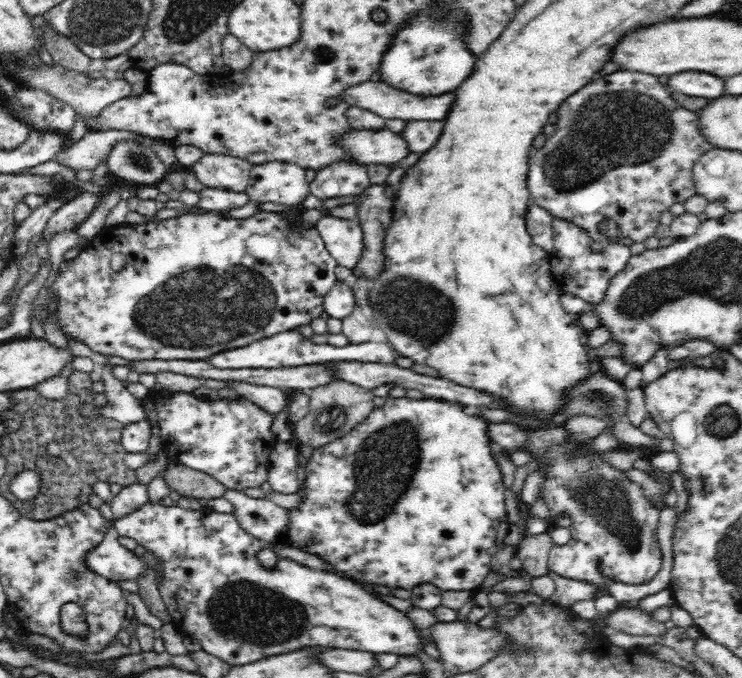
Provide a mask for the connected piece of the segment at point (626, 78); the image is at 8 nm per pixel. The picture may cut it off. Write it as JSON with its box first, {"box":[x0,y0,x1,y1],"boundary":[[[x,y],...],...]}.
{"box":[527,70,716,246],"boundary":[[[618,70],[608,74],[608,76],[600,76],[584,86],[582,90],[578,90],[576,94],[572,94],[564,106],[560,106],[558,110],[558,123],[555,124],[554,134],[546,140],[546,146],[535,150],[530,157],[530,172],[528,172],[527,187],[530,191],[532,203],[547,210],[553,217],[572,222],[573,225],[584,229],[590,236],[592,242],[604,243],[608,246],[606,236],[600,234],[598,224],[606,218],[613,218],[620,227],[620,234],[625,238],[626,242],[644,243],[649,238],[655,237],[656,228],[660,224],[660,216],[666,210],[676,204],[683,203],[691,196],[697,194],[694,181],[694,166],[699,162],[699,158],[706,154],[709,150],[716,148],[712,143],[706,141],[704,133],[700,131],[700,120],[696,112],[690,112],[686,108],[682,108],[680,104],[676,104],[676,100],[672,98],[672,90],[668,86],[662,86],[652,74],[638,74],[632,70]]]}

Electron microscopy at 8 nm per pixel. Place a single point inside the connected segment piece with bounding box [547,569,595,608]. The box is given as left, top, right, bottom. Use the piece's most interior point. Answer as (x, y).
(568, 591)

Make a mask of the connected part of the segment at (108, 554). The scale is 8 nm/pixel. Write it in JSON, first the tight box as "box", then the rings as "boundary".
{"box":[84,519,146,582],"boundary":[[[116,519],[110,522],[102,542],[84,556],[84,563],[90,571],[120,582],[136,581],[146,570],[143,557],[138,557],[134,551],[127,550],[118,543],[118,531],[115,527]]]}

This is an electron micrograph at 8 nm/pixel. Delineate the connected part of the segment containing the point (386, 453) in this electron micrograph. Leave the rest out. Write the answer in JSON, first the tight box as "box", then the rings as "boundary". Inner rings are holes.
{"box":[279,396,511,591],"boundary":[[[388,396],[384,406],[375,408],[368,418],[365,418],[354,430],[351,430],[348,434],[345,434],[342,438],[336,439],[334,442],[327,444],[326,446],[314,449],[312,457],[307,460],[307,465],[305,467],[306,471],[306,498],[298,510],[290,511],[289,513],[289,534],[283,540],[279,541],[280,543],[290,545],[291,547],[298,548],[298,550],[304,550],[304,552],[311,552],[312,554],[316,554],[316,556],[320,556],[320,558],[324,558],[328,564],[332,564],[336,570],[342,570],[342,572],[346,572],[347,578],[354,578],[356,582],[374,582],[374,584],[382,584],[382,586],[390,586],[390,588],[406,588],[406,590],[410,590],[410,588],[414,588],[416,586],[422,584],[432,584],[438,588],[441,588],[442,591],[462,591],[468,590],[472,591],[474,589],[478,589],[481,587],[484,579],[490,571],[492,571],[492,566],[490,562],[492,562],[492,556],[500,550],[502,547],[501,541],[506,538],[508,535],[511,523],[508,521],[508,511],[506,511],[506,503],[504,502],[504,492],[506,492],[506,487],[504,487],[504,483],[502,483],[502,472],[500,471],[500,467],[498,466],[498,461],[496,461],[495,452],[496,445],[489,437],[488,428],[492,424],[488,424],[488,420],[485,418],[480,418],[480,416],[472,416],[472,414],[468,414],[466,410],[464,410],[464,406],[458,402],[444,402],[442,398],[422,398],[422,399],[412,399],[406,396],[401,398],[391,398]],[[382,488],[382,494],[398,494],[398,498],[376,498],[376,490],[380,490]]]}

